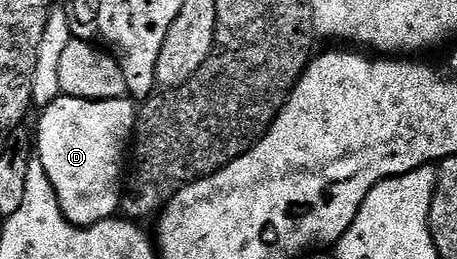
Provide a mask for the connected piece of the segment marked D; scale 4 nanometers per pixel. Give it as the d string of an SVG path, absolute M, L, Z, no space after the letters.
M57 97L40 113L40 126L34 129L34 153L40 159L60 200L61 211L70 224L97 225L113 220L122 209L122 186L126 181L126 154L136 132L138 105L128 97L118 99L78 99Z

